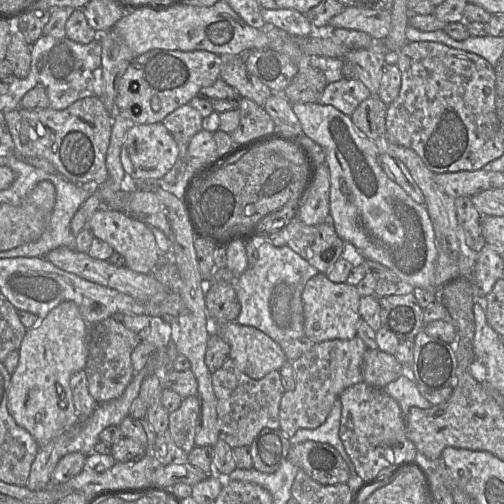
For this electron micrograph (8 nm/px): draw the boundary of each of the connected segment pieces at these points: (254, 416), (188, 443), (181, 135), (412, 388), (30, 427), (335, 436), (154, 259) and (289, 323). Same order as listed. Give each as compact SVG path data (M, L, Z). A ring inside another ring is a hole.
M229 357L212 373L212 384L217 398L219 439L232 449L250 447L255 437L264 428L280 429L280 401L285 392L279 371L272 371L262 379L255 380L236 366Z
M192 395L184 398L180 407L169 415L171 438L187 454L196 446L195 435L200 412L200 398Z
M190 103L185 104L169 115L167 115L162 123L173 136L178 149L178 158L188 161L188 145L192 137L202 128L203 117Z
M401 375L398 379L388 383L383 389L397 401L405 421L411 407L429 409L433 406L420 393L416 383L405 375Z
M72 301L60 303L35 327L27 329L19 348L17 367L10 376L7 409L16 424L29 432L39 447L47 445L78 422L70 378L74 373L85 370L88 355L88 324Z
M339 399L335 401L329 413L328 421L322 427L316 429L298 429L296 433L290 438L290 444L296 445L305 441L315 441L330 444L342 456L350 470L350 479L348 485L353 491L356 482L362 480L356 473L354 465L346 453L343 443L339 437L339 427L341 419L342 404Z
M102 207L88 222L94 237L108 243L115 252L125 259L125 266L138 273L151 273L159 263L159 249L151 228L145 223L118 210Z
M264 243L258 247L257 251L258 258L254 265L249 266L243 274L233 280L241 306L236 321L241 325L262 331L278 344L284 340L301 338L304 336L302 292L309 279L317 275L319 271L287 245L276 247L271 243Z

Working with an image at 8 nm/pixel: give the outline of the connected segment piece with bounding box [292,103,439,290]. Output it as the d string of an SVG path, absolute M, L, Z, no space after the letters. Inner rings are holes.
M294 103L292 104L292 109L296 116L298 117L303 134L308 138L319 144L326 156L325 163L328 166L330 173L330 219L329 222L334 226L337 234L344 241L344 243L353 244L358 252L367 260L377 261L384 266L388 267L392 270L400 279L401 284L404 287L412 287L412 288L425 288L425 289L437 289L435 287L435 267L436 260L438 256L438 249L435 237L435 231L433 228L432 221L430 219L429 213L425 207L425 205L419 204L415 202L406 192L400 187L395 181L391 180L381 167L379 163L379 149L375 141L370 140L366 136L362 135L354 126L351 121L351 117L342 113L334 106L331 105L321 105L318 103Z

